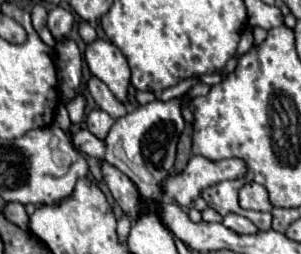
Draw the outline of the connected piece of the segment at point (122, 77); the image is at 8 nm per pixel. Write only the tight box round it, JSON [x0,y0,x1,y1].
[86,40,130,104]

